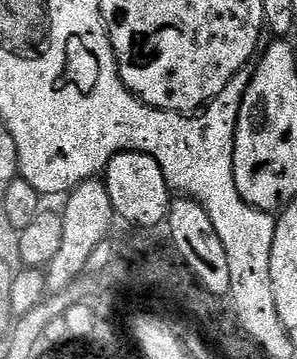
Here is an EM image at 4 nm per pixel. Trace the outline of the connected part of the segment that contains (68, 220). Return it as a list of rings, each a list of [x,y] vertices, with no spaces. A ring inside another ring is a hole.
[[[92,177],[71,190],[65,195],[64,202],[66,207],[61,207],[60,210],[64,224],[62,243],[56,251],[56,256],[44,267],[47,295],[61,294],[62,291],[75,285],[79,281],[78,277],[86,274],[86,265],[92,257],[92,251],[111,237],[110,225],[116,222],[112,201],[106,191],[106,183],[97,177]]]

